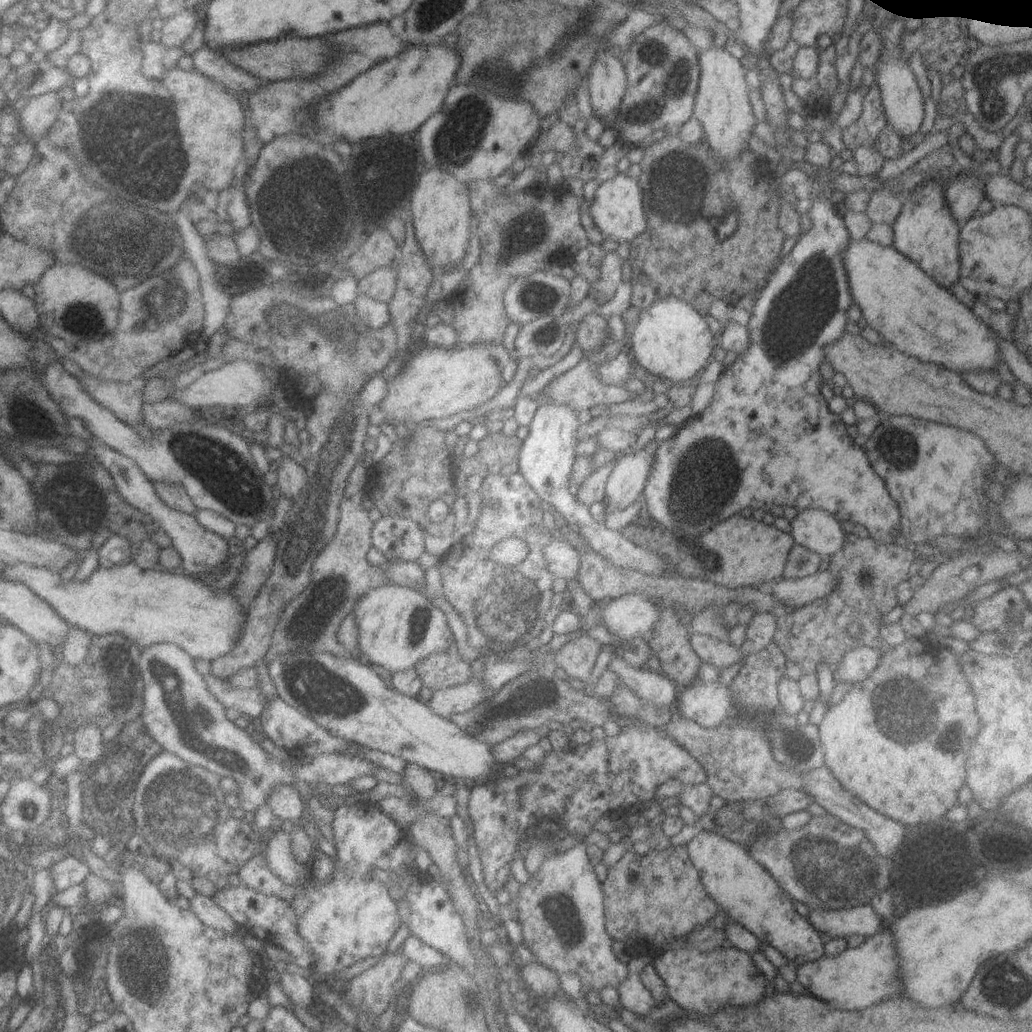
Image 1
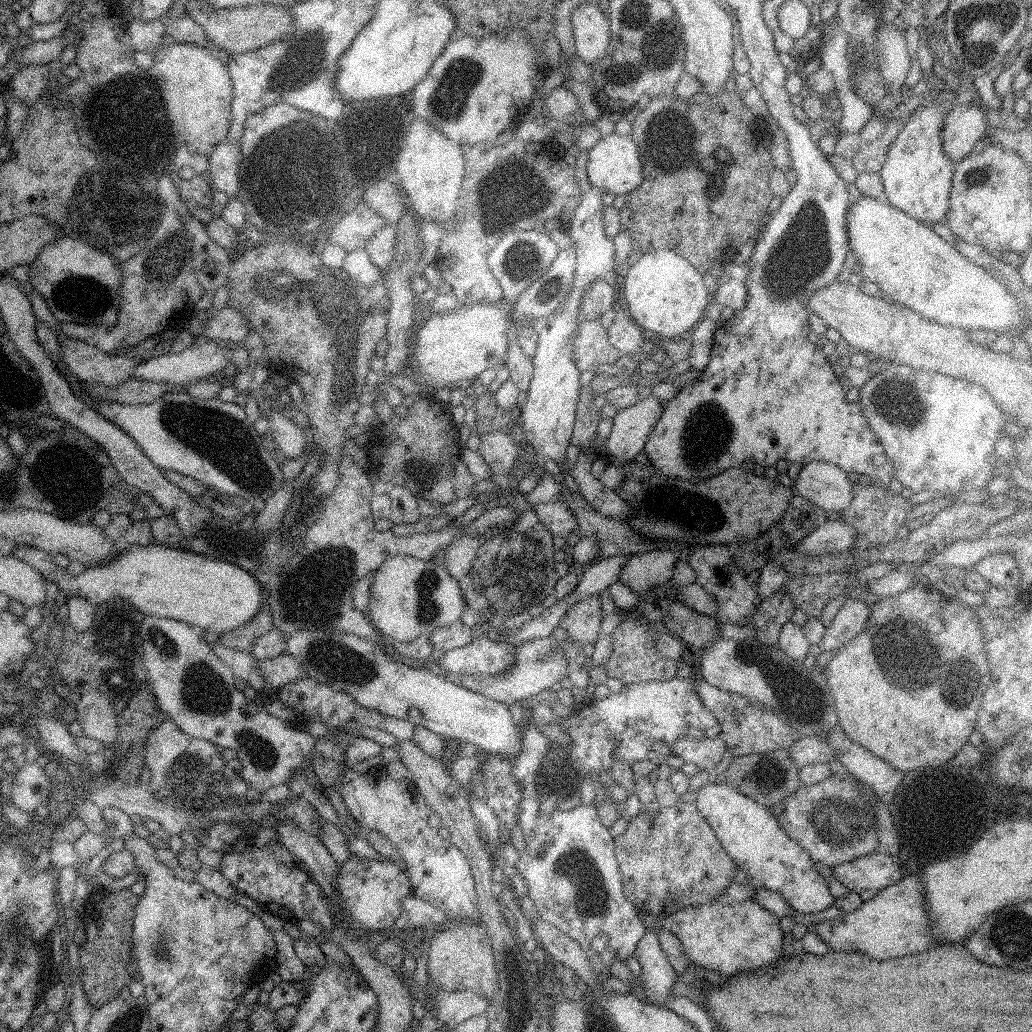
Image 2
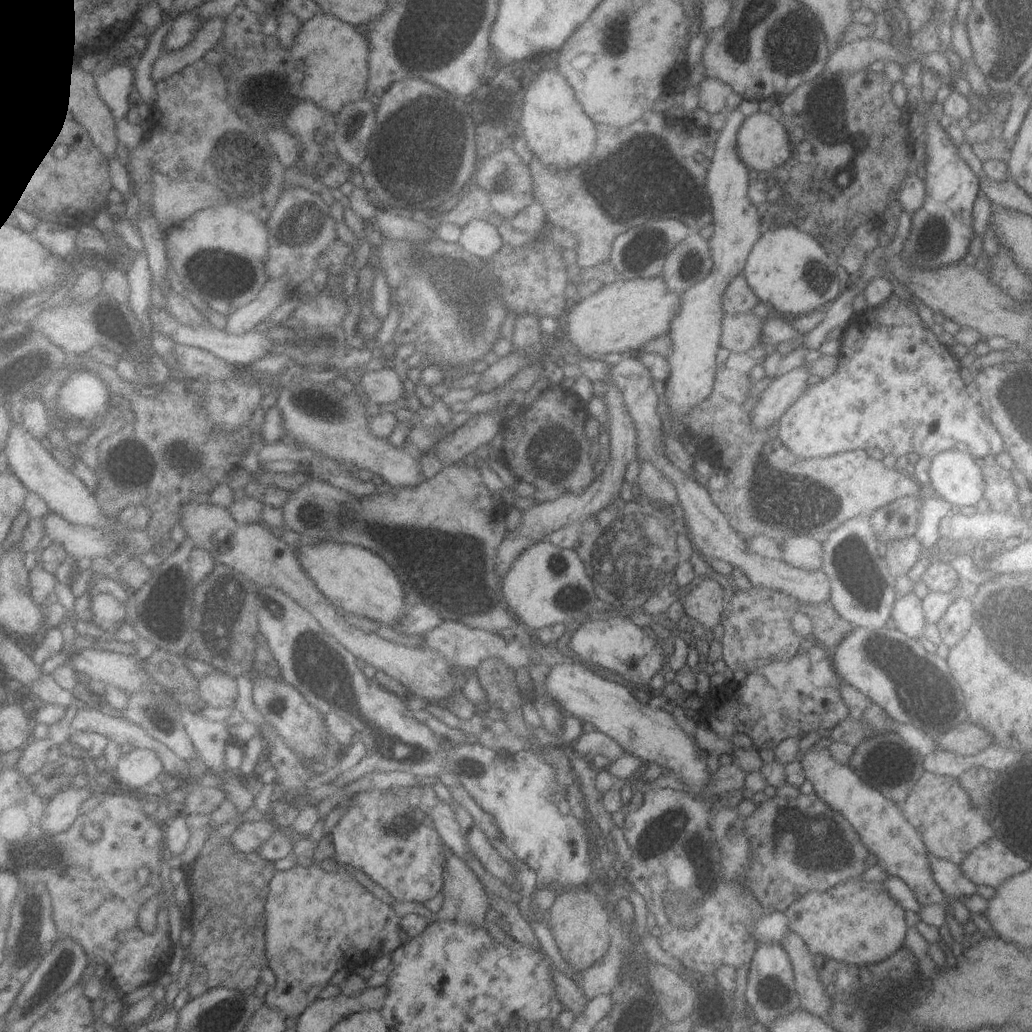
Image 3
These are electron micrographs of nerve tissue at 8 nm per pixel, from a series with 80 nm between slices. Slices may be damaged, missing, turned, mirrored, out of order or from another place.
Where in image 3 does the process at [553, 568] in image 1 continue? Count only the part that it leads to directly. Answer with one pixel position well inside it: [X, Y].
[654, 486]

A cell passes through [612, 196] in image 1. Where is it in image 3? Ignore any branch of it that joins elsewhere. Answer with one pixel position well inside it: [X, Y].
[763, 144]

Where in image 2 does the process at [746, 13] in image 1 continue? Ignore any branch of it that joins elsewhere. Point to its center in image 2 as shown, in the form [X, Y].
[768, 396]

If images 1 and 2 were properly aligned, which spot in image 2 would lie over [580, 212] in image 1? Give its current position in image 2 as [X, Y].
[569, 173]

